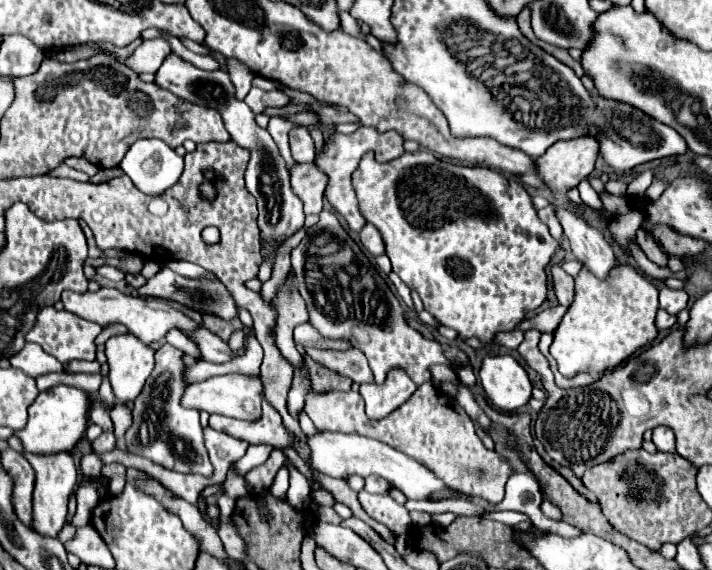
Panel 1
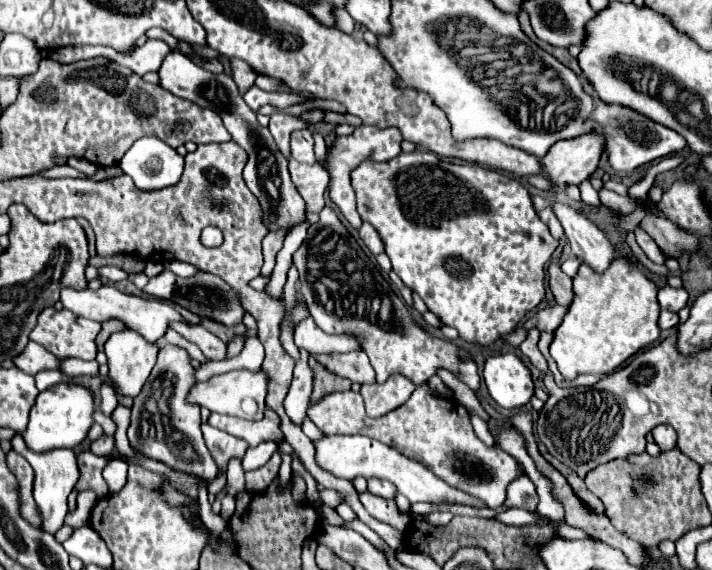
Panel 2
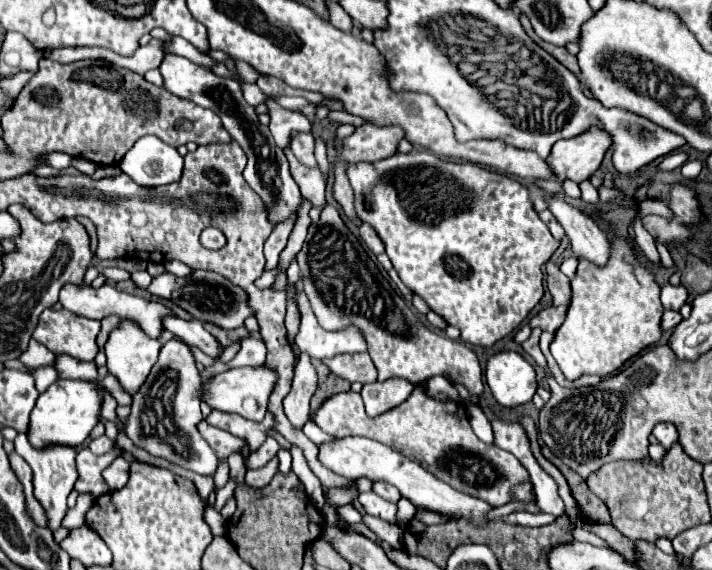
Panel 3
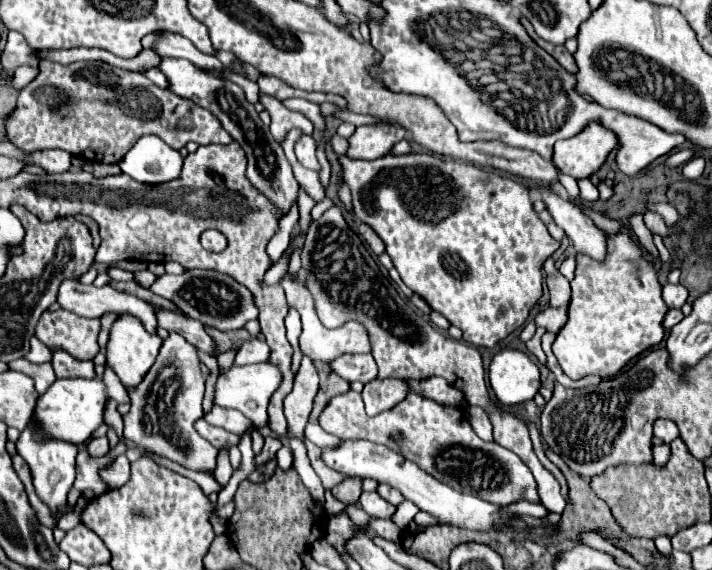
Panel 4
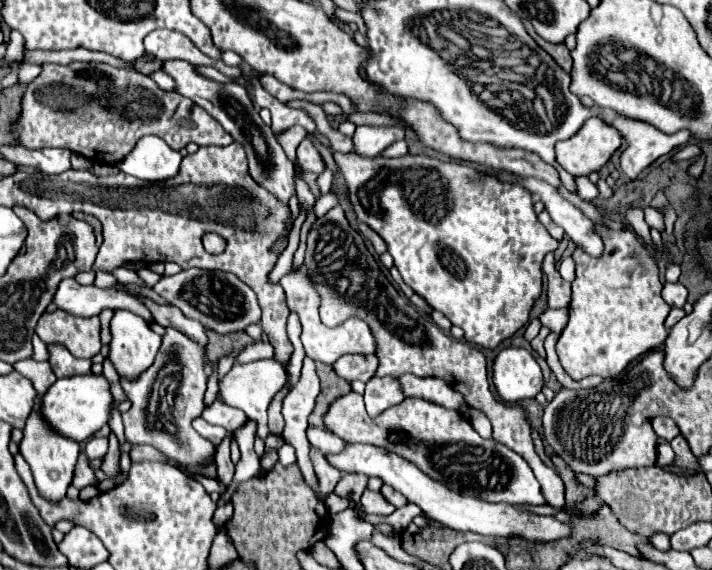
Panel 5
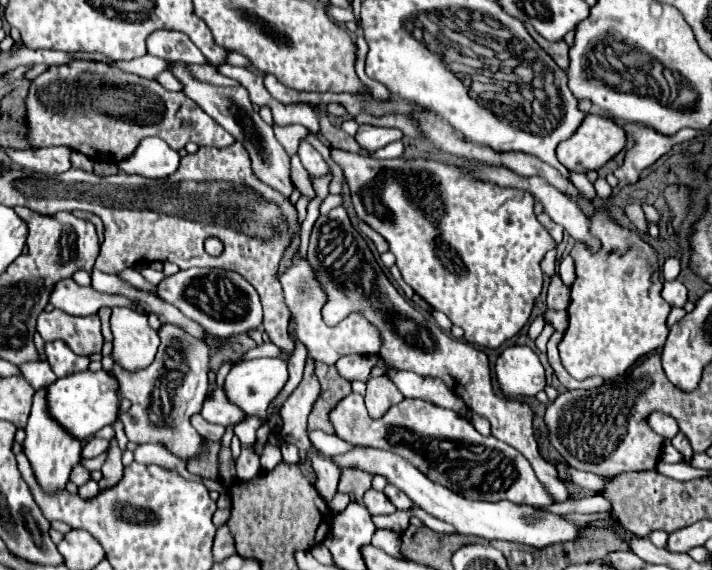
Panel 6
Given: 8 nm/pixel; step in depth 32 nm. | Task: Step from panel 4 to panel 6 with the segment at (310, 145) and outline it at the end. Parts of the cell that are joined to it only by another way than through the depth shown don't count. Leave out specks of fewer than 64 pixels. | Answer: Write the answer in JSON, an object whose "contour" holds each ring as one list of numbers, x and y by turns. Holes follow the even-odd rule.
{"contour":[[308,142,300,144,298,156,300,156,300,160,302,160,302,164,304,164,304,168,308,170,310,176,324,176,324,174,330,172,328,164,324,162,324,158]]}

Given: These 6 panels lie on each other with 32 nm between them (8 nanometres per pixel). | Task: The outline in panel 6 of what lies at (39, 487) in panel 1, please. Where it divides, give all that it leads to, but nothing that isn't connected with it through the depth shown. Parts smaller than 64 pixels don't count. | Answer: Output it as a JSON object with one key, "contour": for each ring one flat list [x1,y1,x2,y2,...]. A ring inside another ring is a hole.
{"contour":[[40,390,34,396,34,406,32,406,28,424,24,428,26,438,22,442,22,448,24,448,26,458,32,464,32,470,34,470,34,476,36,476,40,488,44,492,48,492,50,496,54,496,54,494,60,494,66,488,66,484,70,482,70,472,72,472,74,464,80,460,82,442,68,436,68,432,64,432,58,424,52,424,52,420,48,420,48,414,44,412,44,396,46,396,46,390]]}

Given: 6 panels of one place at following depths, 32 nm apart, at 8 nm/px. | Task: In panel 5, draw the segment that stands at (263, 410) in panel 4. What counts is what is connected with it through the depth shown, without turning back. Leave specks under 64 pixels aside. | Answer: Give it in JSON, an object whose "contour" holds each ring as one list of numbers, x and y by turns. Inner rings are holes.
{"contour":[[258,360,258,362,250,362,250,364,234,364,232,370,218,382,218,398,220,402,240,408,250,420,254,420,258,424,258,436,264,440,270,435,268,427,268,404,272,400,272,396,284,386,286,382,286,372,282,368,282,364,274,362,274,360]]}

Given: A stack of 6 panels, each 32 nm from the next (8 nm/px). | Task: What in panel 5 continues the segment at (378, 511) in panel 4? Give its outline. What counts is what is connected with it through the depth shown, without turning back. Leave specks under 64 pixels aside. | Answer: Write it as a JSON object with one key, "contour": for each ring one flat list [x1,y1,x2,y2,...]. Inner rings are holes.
{"contour":[[366,490,364,494,362,494,362,508,364,508,364,512,368,512,368,514,378,514,378,516,390,516,396,508,390,504,390,502,386,502,384,500,384,496,380,494,380,492,370,492,370,490]]}

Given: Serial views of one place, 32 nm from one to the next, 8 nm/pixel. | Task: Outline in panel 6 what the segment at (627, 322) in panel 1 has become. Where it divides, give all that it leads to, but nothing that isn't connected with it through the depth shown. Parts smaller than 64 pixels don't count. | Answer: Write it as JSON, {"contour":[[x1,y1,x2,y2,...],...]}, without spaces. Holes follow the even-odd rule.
{"contour":[[596,210,590,222,592,234,600,238,602,248,592,254,584,244,576,244,570,252,576,264,576,280,572,284,570,322,558,350,562,366,572,378,602,376,608,380,624,374,644,354,664,346,670,306,660,296,662,282,656,250,636,230,618,226,602,210]]}

